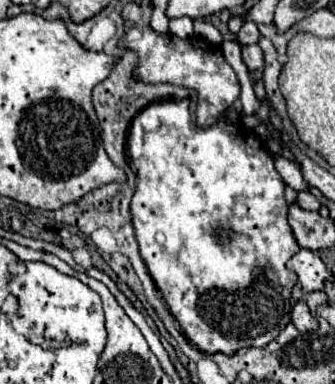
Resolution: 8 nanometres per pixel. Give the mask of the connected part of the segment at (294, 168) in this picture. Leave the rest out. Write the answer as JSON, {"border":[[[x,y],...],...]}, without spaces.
{"border":[[[275,158],[275,168],[283,176],[283,182],[287,186],[291,186],[293,190],[297,190],[297,192],[309,190],[309,184],[303,180],[299,166],[291,164],[291,160],[287,160],[287,158]]]}

